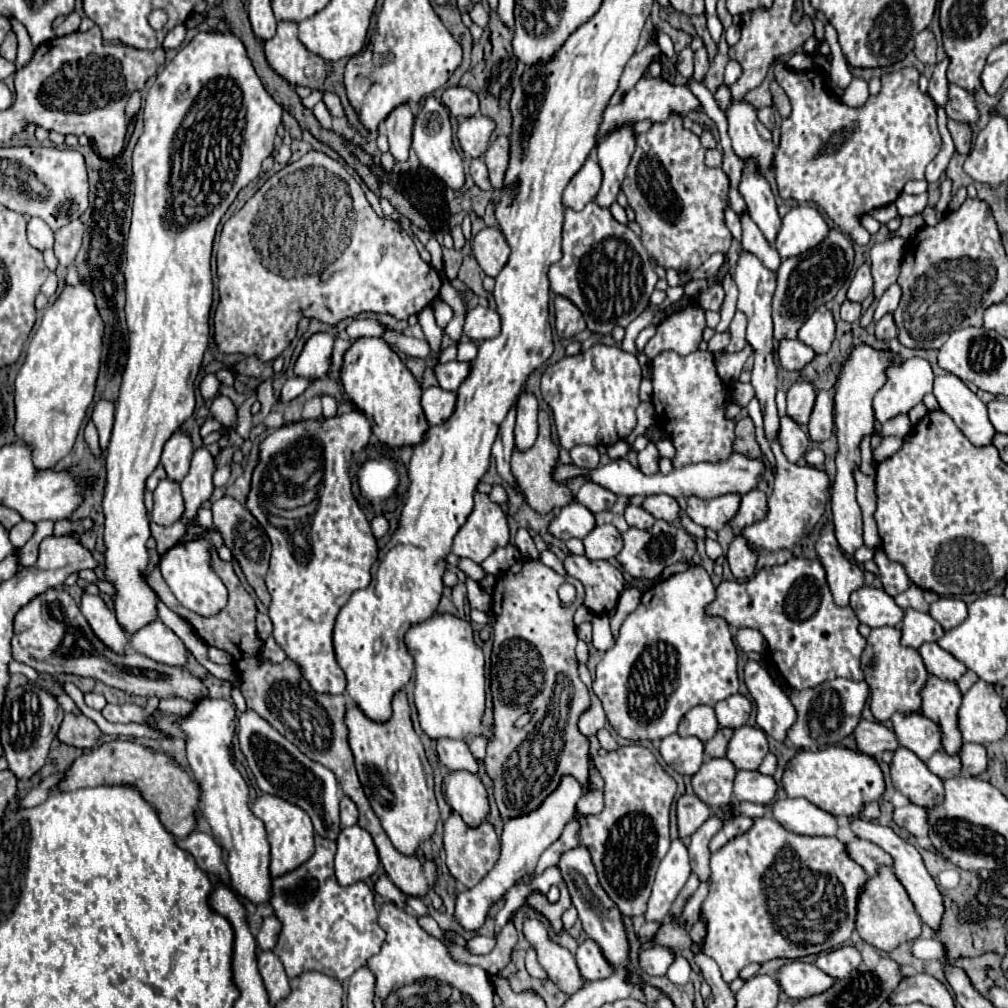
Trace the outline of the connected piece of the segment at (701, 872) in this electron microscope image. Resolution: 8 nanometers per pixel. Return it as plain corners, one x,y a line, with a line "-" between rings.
727,812
725,818
709,818
691,836
691,844
687,846
687,850
689,850
689,858
691,858
691,870
699,878
699,882
709,880
709,840
719,830
719,826
723,826
723,822
727,822
731,818
733,818
731,812

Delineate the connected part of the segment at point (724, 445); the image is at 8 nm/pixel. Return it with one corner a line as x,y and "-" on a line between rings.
695,350
687,356
661,352
651,360
651,380
657,424
665,430
665,436
677,448
673,466
685,466
693,462
721,462
733,454
731,446
735,442
735,424
733,420
725,418
731,392
719,378
715,360
709,352

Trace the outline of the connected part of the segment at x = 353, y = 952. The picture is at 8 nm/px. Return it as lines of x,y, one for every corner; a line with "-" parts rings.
315,836
315,854
293,872
273,878
269,904
281,922
279,944
273,952
283,962
289,978
317,970
345,982
355,970
365,966
385,942
385,932
377,924
371,888
365,882
341,886
333,872
333,856
335,842

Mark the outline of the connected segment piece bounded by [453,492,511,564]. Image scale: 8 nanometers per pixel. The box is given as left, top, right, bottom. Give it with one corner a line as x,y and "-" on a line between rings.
475,494
475,508
453,540
453,552
481,564
495,548
509,544
507,516
487,494

